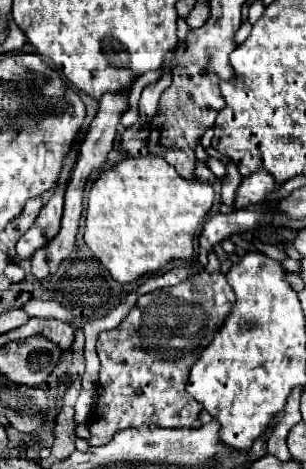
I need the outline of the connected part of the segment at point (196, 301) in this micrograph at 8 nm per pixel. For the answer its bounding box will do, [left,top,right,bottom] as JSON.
[89,253,235,445]

